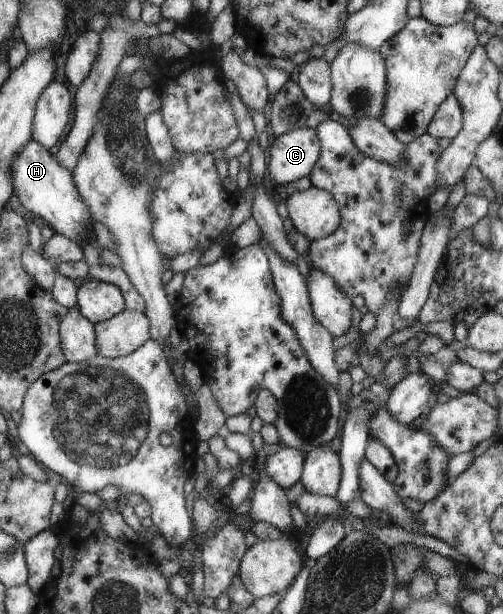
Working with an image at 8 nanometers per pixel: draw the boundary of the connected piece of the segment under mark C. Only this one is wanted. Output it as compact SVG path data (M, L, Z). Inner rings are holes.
M296 128L270 146L269 171L279 185L307 178L320 160L321 138L315 128Z

